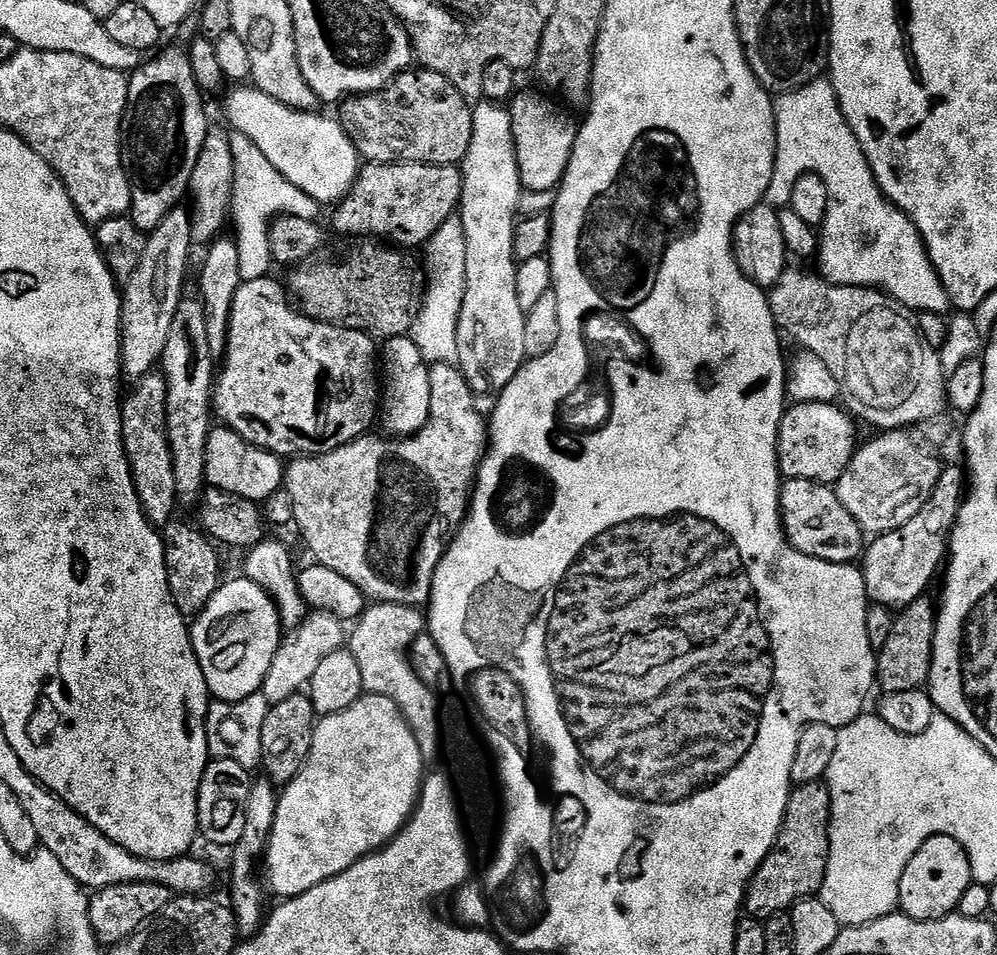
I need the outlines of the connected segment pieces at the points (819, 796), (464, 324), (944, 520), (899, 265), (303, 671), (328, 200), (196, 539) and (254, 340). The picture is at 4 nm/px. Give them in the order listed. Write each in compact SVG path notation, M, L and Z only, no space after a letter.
M823 783L793 787L784 811L784 821L772 849L748 884L743 911L761 922L779 912L788 912L798 901L815 897L826 878L828 865L828 823L832 821L832 803Z
M481 102L472 109L472 137L462 165L462 194L458 209L466 238L466 294L462 298L462 314L458 318L458 367L476 394L499 394L526 362L526 314L518 304L515 285L518 261L514 254L514 230L520 211L521 191L512 113L503 103Z
M945 467L932 493L921 503L918 514L914 514L914 518L910 518L906 526L883 532L865 547L862 553L862 571L871 603L899 610L910 606L910 602L929 591L928 587L931 586L936 571L938 576L945 563L952 528L956 525L965 495L965 469Z
M821 78L810 81L793 92L782 92L775 97L776 105L776 157L774 174L766 197L773 208L787 209L791 202L794 184L804 173L820 175L829 190L829 206L824 223L818 228L820 258L819 275L832 284L842 287L875 288L886 296L897 300L899 304L912 309L913 313L944 312L950 308L948 291L942 286L938 274L928 257L928 251L914 222L898 207L884 196L872 175L866 154L854 138L854 130L846 122L838 106L836 91L831 79Z
M309 611L307 618L281 639L278 650L274 654L274 662L270 662L270 670L266 670L262 691L268 705L301 695L314 678L314 670L318 670L318 662L323 662L328 655L341 651L345 644L345 621L335 616L333 612Z
M236 86L228 96L228 120L235 131L246 134L270 158L270 162L276 170L281 172L287 180L294 182L300 190L310 194L321 206L335 205L344 199L344 195L352 189L352 183L360 175L362 157L356 151L353 137L349 136L339 119L331 120L328 116L318 116L315 111L300 111L268 97L266 93L260 92L255 86Z
M174 518L163 525L164 553L166 554L166 574L170 582L170 594L185 618L195 618L207 606L210 598L220 588L221 549L195 523L187 524L181 518Z
M271 275L253 280L245 280L238 294L234 294L234 306L230 310L230 330L228 331L228 348L222 357L222 367L214 384L214 416L223 427L234 430L246 442L256 448L273 452L281 458L299 458L302 456L321 456L327 452L338 450L360 436L367 436L373 431L372 423L376 424L381 411L382 380L378 375L378 344L373 337L367 336L362 330L343 328L341 324L328 324L325 320L315 320L300 311L290 299L290 293L283 283L272 280Z

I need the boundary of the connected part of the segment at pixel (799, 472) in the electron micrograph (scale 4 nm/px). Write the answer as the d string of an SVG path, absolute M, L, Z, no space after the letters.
M793 403L785 411L778 430L778 462L781 477L789 480L813 480L819 484L835 485L850 466L856 453L856 424L839 408L839 403Z

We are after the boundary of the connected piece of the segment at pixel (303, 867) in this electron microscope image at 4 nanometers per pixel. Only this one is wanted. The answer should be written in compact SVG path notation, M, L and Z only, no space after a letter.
M365 694L361 696L358 702L354 702L354 706L348 708L343 720L344 732L337 734L336 748L313 747L312 755L310 759L304 763L300 773L298 773L289 784L283 785L282 791L279 793L280 801L278 802L278 810L274 814L274 826L272 827L272 833L268 839L268 845L264 848L262 857L262 880L271 895L273 892L274 895L280 896L279 898L301 896L302 894L306 894L306 890L310 890L314 886L318 886L322 882L326 882L346 870L350 870L350 866L354 866L362 858L366 858L372 852L379 852L380 849L385 848L398 833L404 831L405 824L412 819L412 813L416 811L417 805L420 803L421 789L426 779L426 771L424 772L426 761L424 752L420 749L416 732L411 725L408 724L408 720L402 714L400 707L390 698Z

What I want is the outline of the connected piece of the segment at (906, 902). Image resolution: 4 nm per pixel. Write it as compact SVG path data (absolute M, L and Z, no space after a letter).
M932 836L908 860L900 879L899 911L915 920L940 920L956 912L962 894L973 883L968 851L954 838Z

